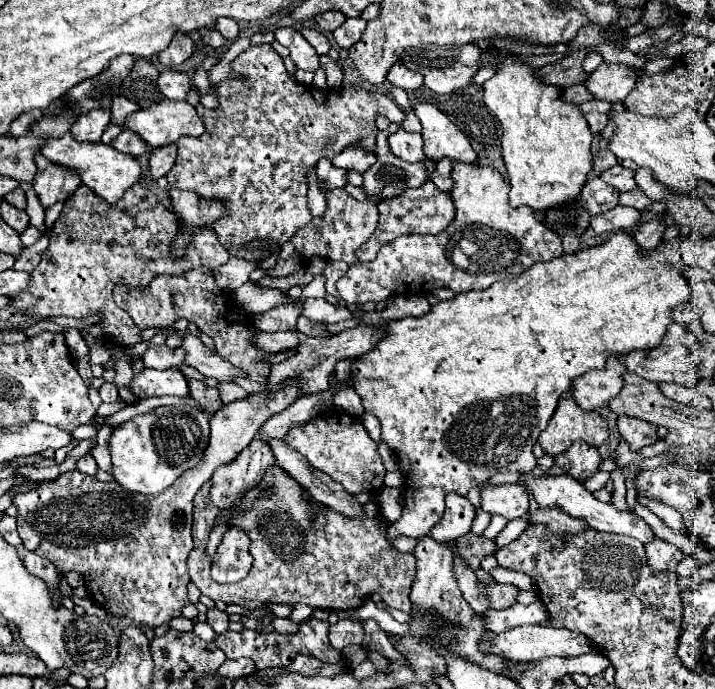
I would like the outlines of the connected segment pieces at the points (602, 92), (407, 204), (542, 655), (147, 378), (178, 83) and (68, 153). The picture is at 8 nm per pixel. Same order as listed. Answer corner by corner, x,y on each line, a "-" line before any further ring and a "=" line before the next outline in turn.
603,61
595,73
587,79
585,87
593,93
595,99
605,99
611,103
621,103
637,83
637,69
623,63
=
431,181
423,183
417,189
407,189
407,191
403,191
401,195
397,195
393,199
383,199
383,201
377,203
377,207
379,207
377,229
357,251
357,259
363,261
363,263
373,261
375,255
379,253
379,249
385,243
389,243
391,239
395,239
399,235
407,235
407,233
429,233
429,235
441,233
441,231
447,229
447,225
455,217
455,213
453,213
455,207
453,207
451,195
437,189
=
531,625
531,627
513,627
505,633
495,635
495,641
491,645
491,653
503,655
505,659
511,661
537,661
537,659
547,659
547,657
575,657
583,653
595,651
595,643
577,631
571,629
555,629
555,627
543,627
543,625
=
143,369
139,375
133,377
129,389
137,399
147,397
187,397
189,385
185,375
179,369
=
175,69
161,71
157,85
167,99
185,99
187,91
193,87
187,73
181,73
181,71
175,71
=
71,133
63,135
61,139
49,139
47,145
41,147
41,153
57,165
77,169
83,183
87,187
91,187
107,203
117,203
129,187
133,187
141,181
141,165
137,161
137,157
121,153
115,147
105,145
105,143
85,143
85,141
79,143
73,139

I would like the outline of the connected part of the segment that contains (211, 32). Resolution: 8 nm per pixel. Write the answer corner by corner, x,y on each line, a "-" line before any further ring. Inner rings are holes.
199,29
199,35
207,45
211,45
215,49
221,49
225,45
225,39
221,37
221,33
217,29

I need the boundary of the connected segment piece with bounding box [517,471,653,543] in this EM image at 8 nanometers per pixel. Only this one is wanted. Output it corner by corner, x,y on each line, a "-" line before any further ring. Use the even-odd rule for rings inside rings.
529,471
529,473
521,475
517,485
521,485
525,491
531,491
531,495
535,497
535,501
537,501
537,505
541,509
559,509
559,511
563,511
569,517
585,521
591,529
607,531
607,533
617,533
617,535
629,535
629,537
639,539
641,543
649,543
649,539
653,539
651,527
641,517
637,517
635,513
617,511
611,503
597,501
583,485
579,485
569,475
547,475
547,473

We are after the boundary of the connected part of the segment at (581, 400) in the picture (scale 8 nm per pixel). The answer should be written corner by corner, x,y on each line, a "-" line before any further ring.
611,357
603,371
587,371
573,381
573,399
583,411
595,411
623,387
623,363
619,357

